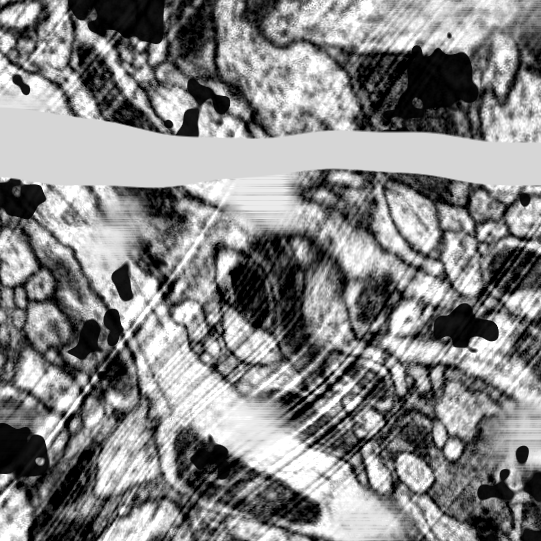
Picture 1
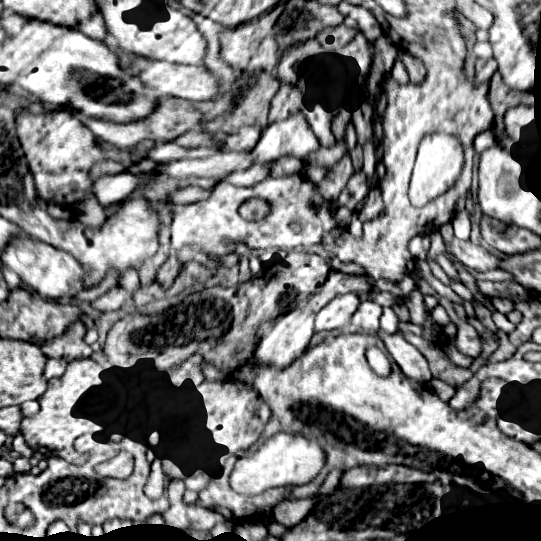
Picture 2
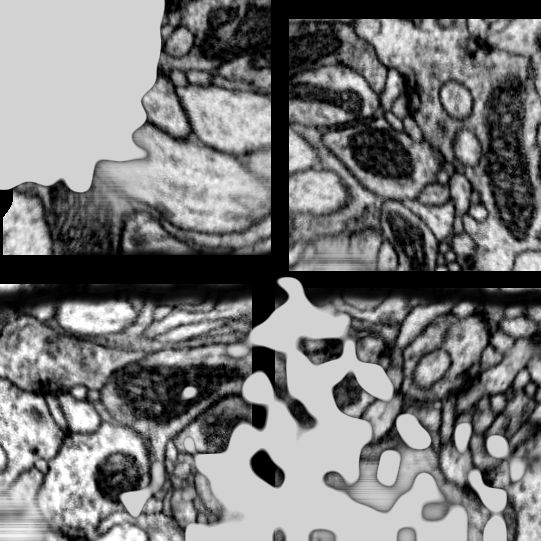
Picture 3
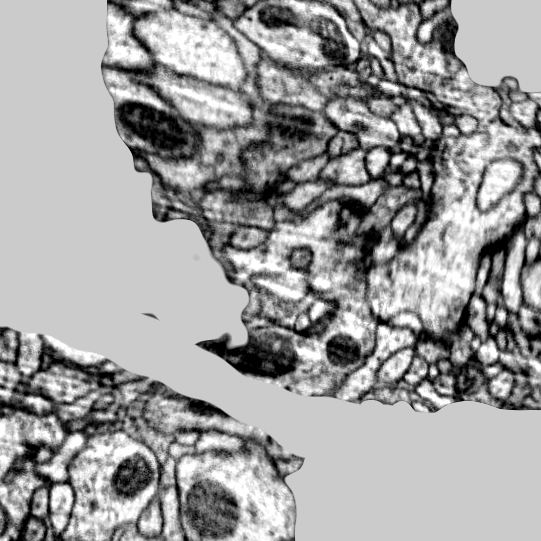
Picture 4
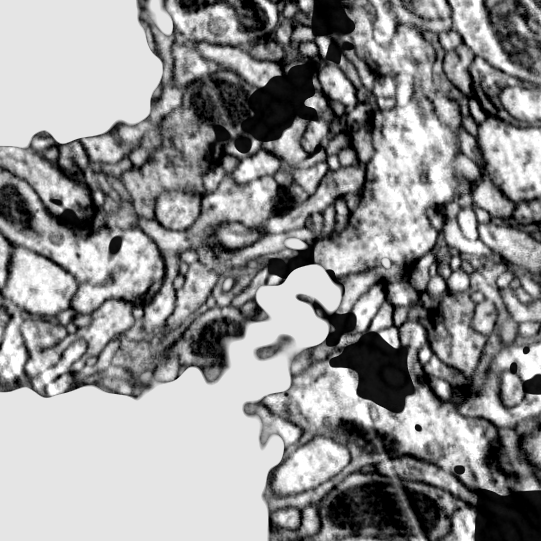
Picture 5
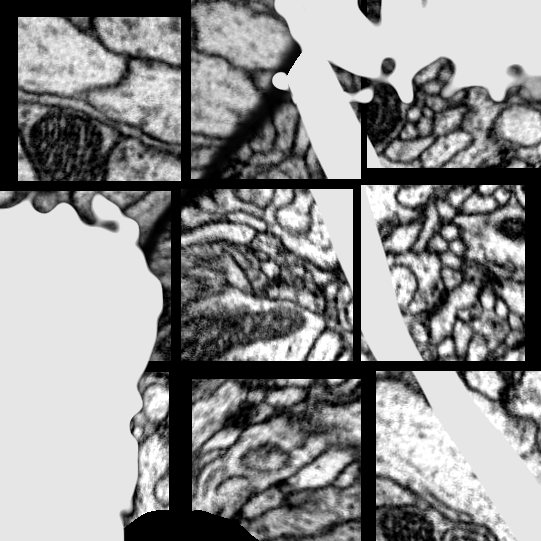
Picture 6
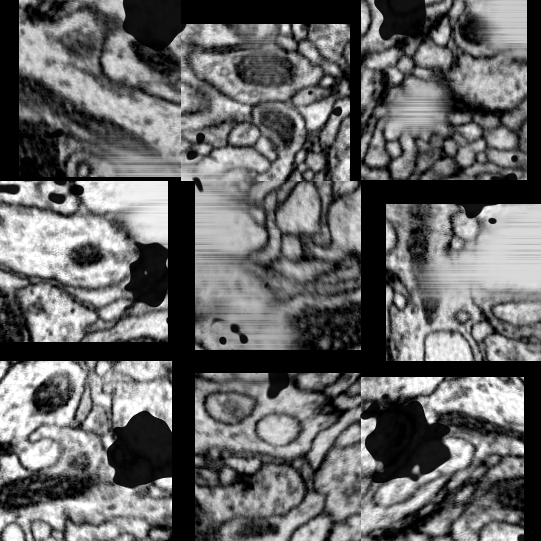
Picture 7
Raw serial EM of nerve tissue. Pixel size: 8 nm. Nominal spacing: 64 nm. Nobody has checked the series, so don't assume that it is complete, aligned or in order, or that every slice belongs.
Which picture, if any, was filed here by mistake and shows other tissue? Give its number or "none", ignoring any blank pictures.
1

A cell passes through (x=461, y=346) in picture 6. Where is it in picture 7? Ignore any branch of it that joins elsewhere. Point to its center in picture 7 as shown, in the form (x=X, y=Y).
(x=376, y=156)

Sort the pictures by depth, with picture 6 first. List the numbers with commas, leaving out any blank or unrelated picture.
6, 3, 7, 2, 4, 5

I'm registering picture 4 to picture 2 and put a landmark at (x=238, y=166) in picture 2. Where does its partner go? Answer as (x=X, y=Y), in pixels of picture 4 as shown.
(x=291, y=206)

